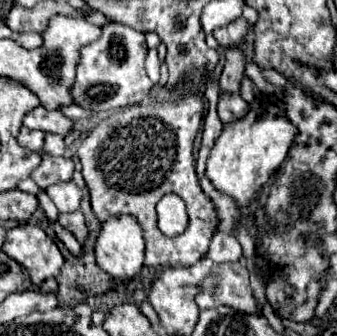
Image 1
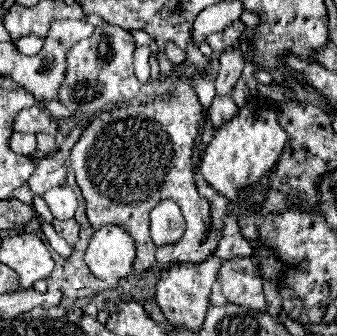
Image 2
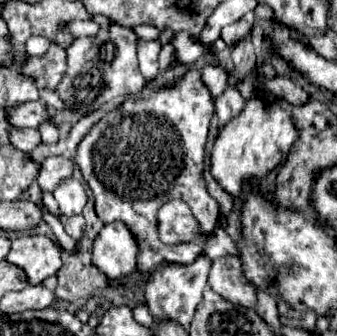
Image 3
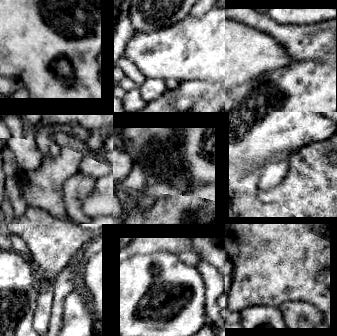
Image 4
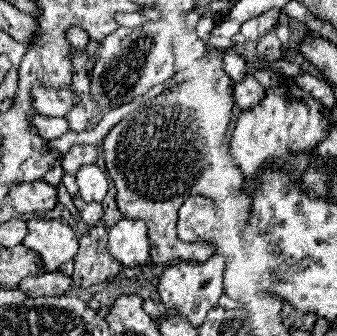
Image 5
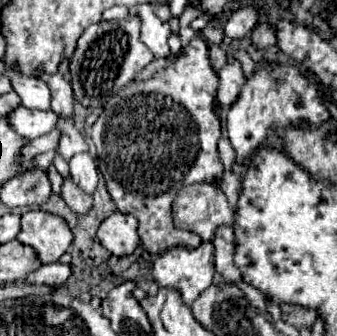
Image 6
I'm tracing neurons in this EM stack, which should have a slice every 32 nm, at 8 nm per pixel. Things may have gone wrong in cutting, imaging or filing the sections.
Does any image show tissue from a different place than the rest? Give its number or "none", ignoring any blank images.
4

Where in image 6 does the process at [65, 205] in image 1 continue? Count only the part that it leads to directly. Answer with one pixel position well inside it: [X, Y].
[83, 169]

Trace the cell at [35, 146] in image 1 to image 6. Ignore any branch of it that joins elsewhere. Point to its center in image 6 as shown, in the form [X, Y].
[31, 124]

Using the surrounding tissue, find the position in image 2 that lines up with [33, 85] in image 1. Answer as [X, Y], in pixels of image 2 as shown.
[29, 88]

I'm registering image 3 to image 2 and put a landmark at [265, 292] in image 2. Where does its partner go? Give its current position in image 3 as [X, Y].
[259, 292]

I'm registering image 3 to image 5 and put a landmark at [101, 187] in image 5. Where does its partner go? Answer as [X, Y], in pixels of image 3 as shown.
[79, 197]

